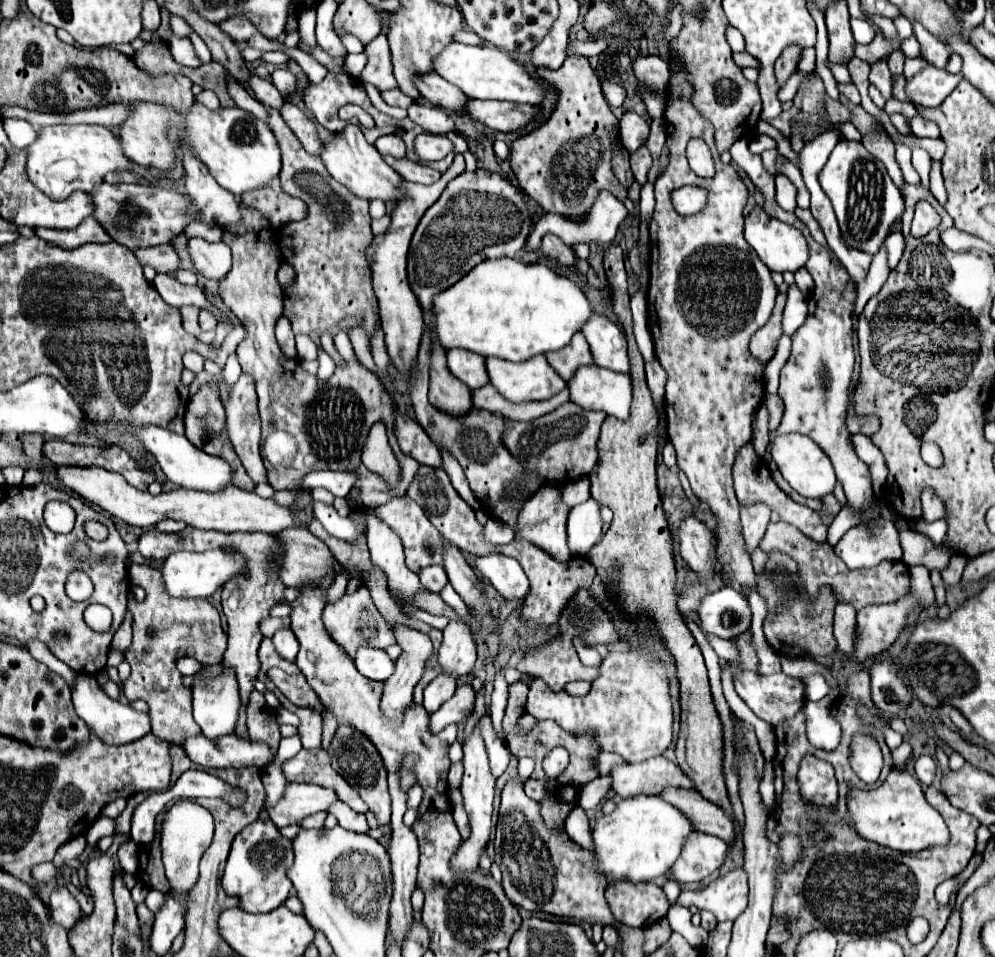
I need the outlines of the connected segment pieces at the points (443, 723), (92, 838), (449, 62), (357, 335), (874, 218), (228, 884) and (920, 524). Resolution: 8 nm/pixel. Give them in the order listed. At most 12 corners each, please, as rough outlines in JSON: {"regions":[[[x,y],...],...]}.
{"regions":[[[462,685],[436,713],[430,731],[438,733],[474,711],[474,689]],[[100,815],[88,829],[88,845],[116,833],[116,821]],[[452,43],[440,77],[472,99],[540,105],[546,85],[494,45]],[[362,327],[350,329],[360,363],[376,373],[370,343]],[[840,139],[820,171],[846,243],[874,255],[904,199],[884,163]],[[270,819],[236,835],[222,887],[268,913],[292,889],[290,839]],[[916,519],[912,527],[942,543],[948,531],[944,519],[928,523]]]}

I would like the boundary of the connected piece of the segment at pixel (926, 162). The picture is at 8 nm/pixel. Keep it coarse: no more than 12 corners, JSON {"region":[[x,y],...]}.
{"region":[[912,147],[912,165],[930,191],[930,155]]}

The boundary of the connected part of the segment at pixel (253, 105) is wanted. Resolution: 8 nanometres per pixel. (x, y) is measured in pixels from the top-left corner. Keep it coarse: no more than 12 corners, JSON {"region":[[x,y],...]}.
{"region":[[232,89],[228,95],[240,109],[266,121],[264,107],[246,93],[246,89]]}

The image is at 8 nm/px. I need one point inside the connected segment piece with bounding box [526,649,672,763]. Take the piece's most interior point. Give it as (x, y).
(628, 706)

